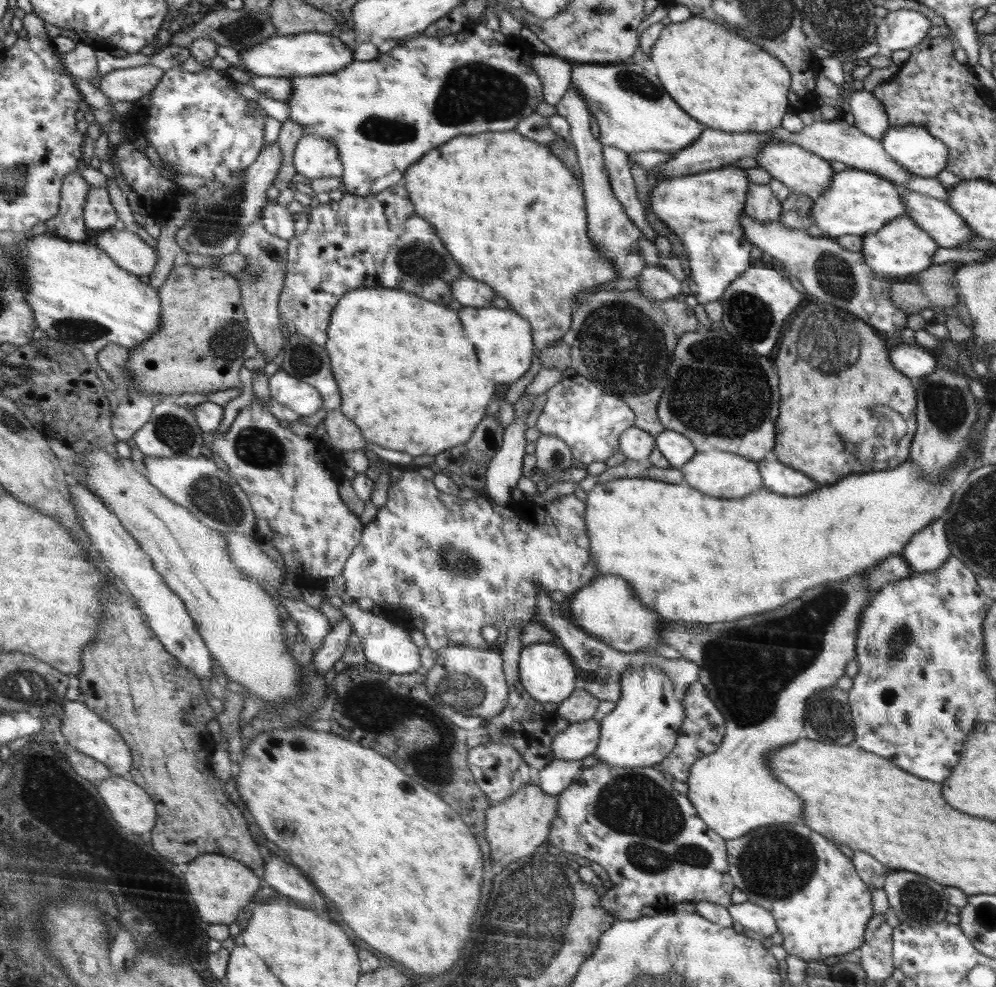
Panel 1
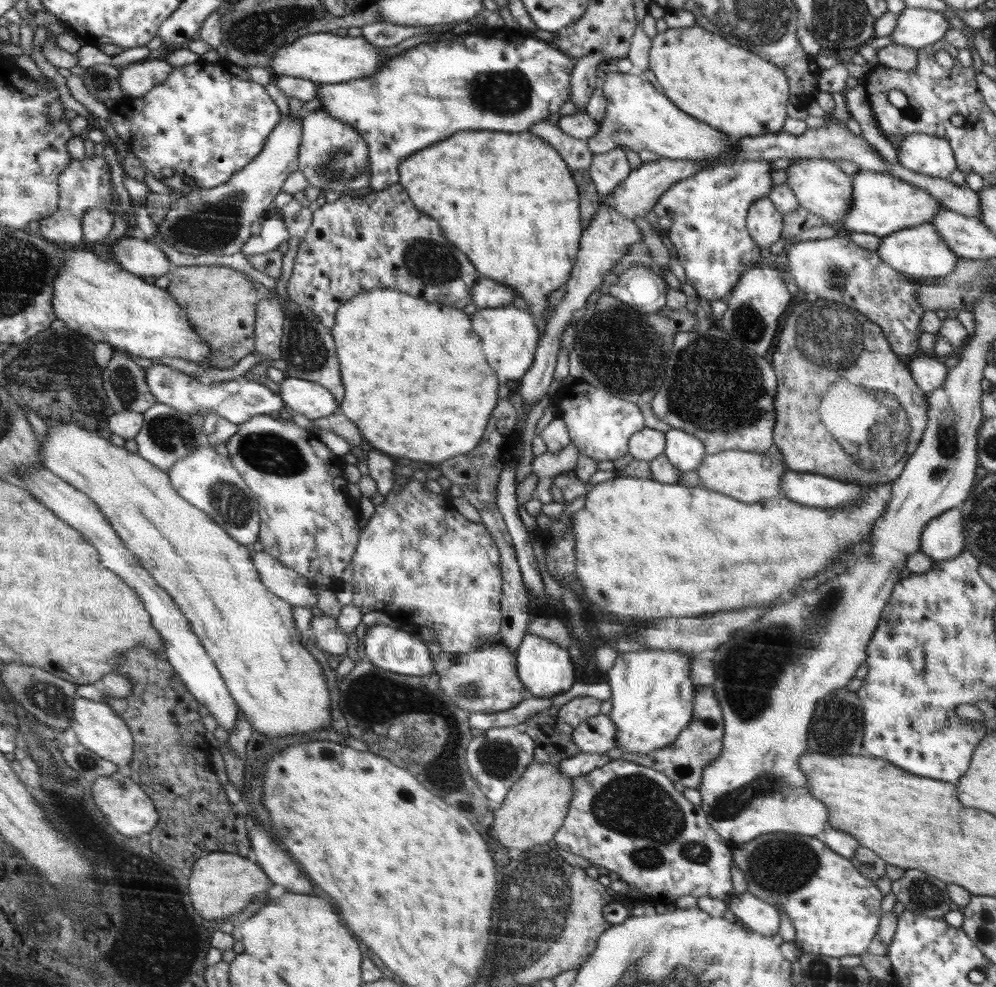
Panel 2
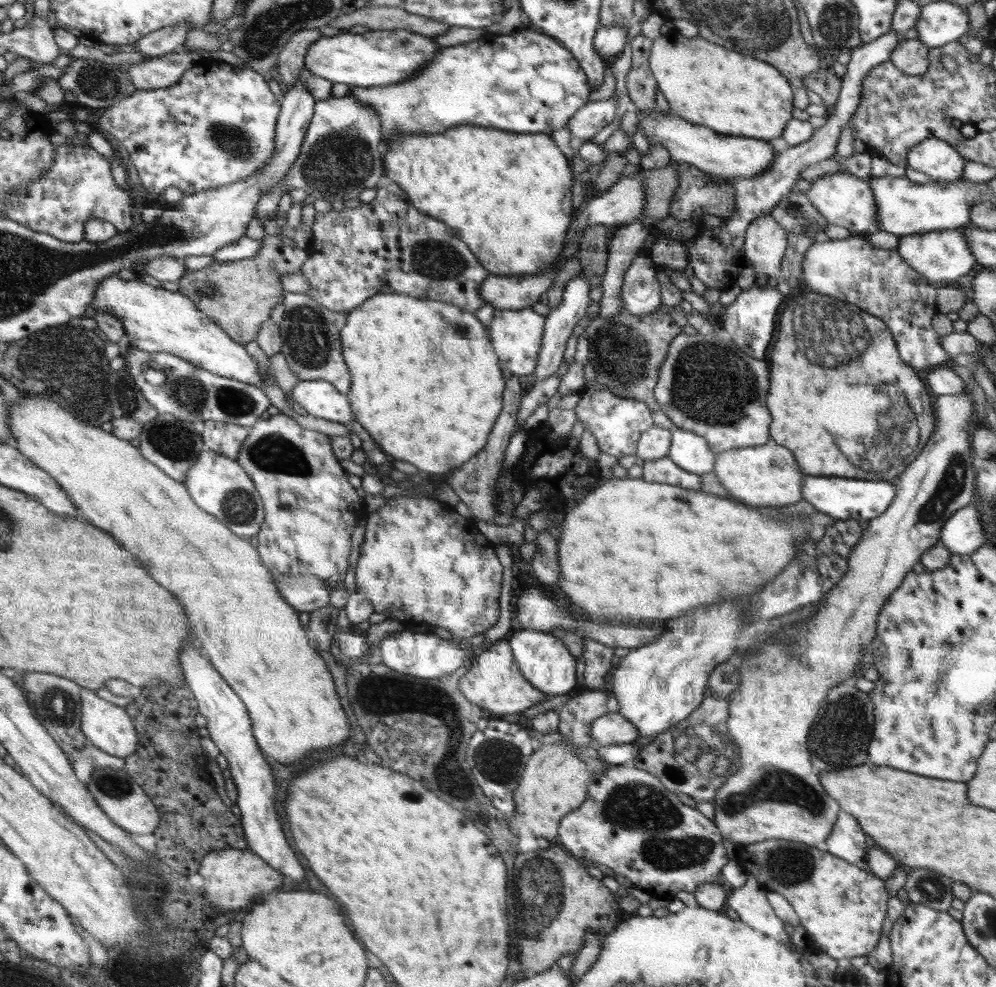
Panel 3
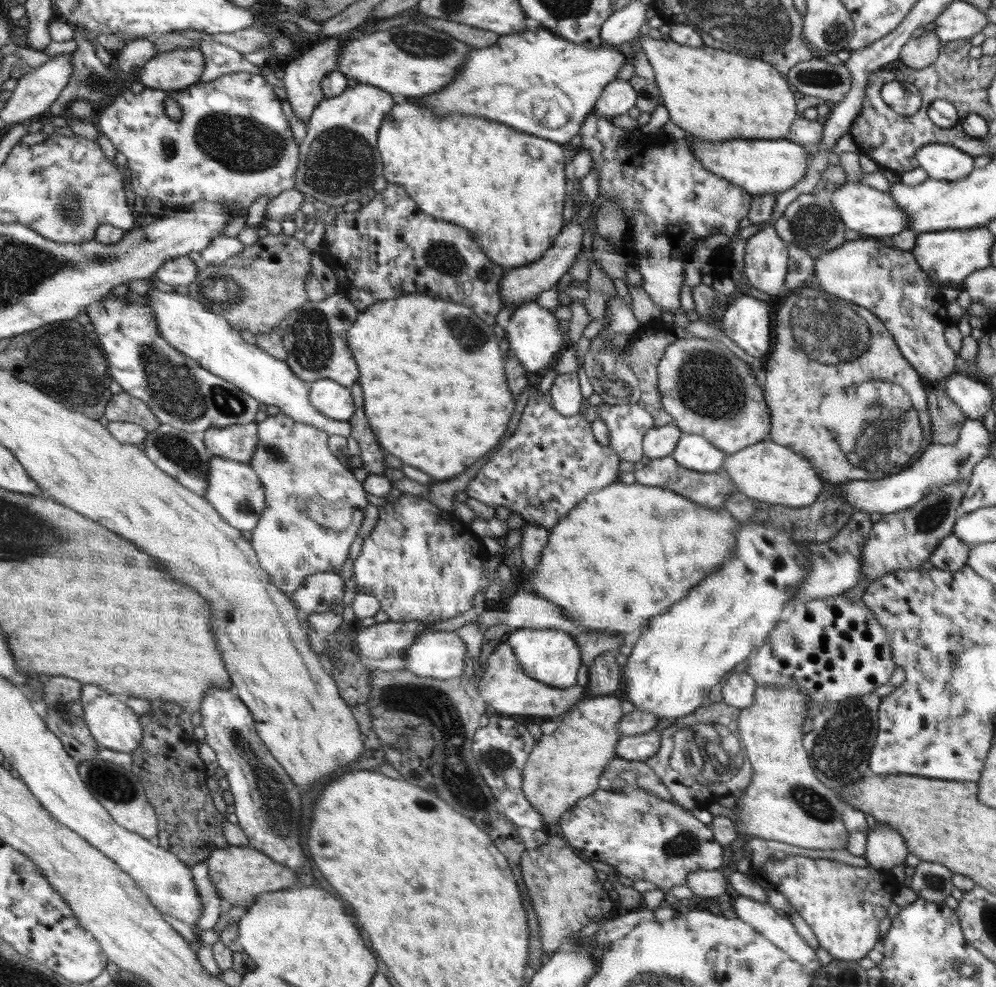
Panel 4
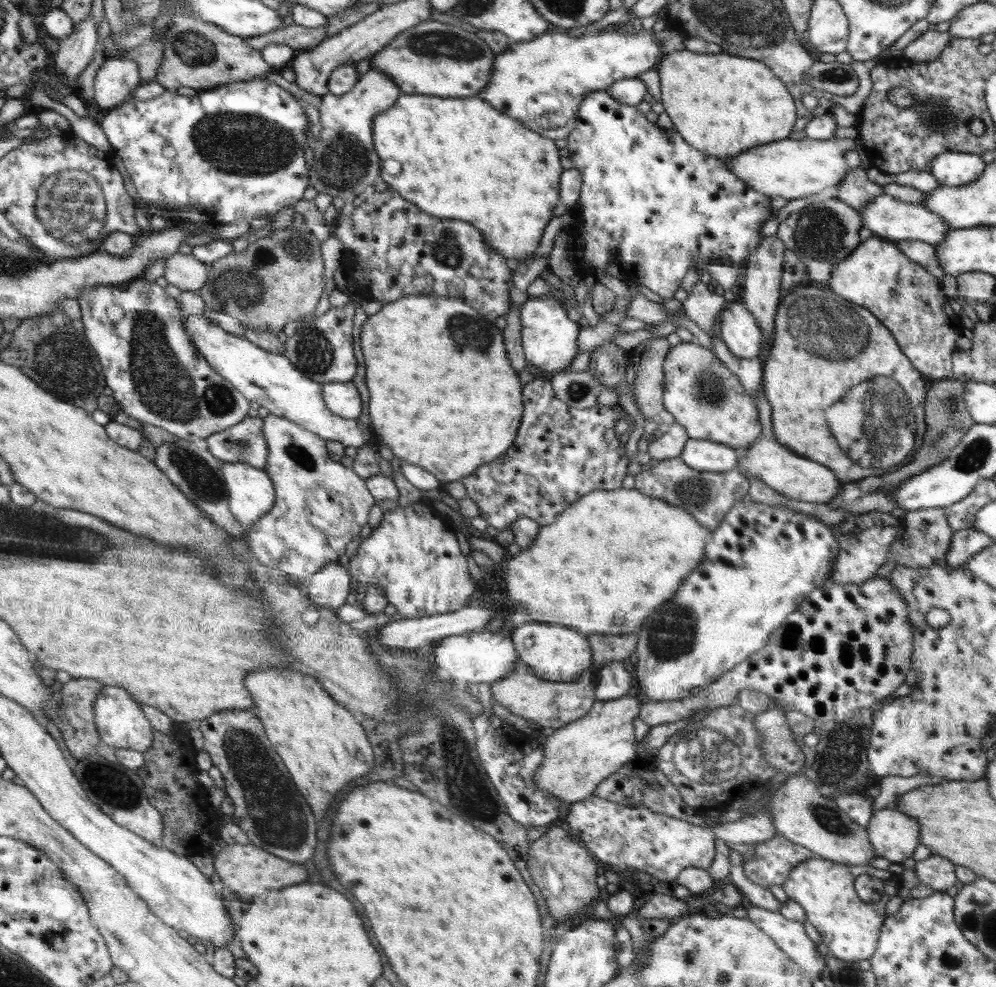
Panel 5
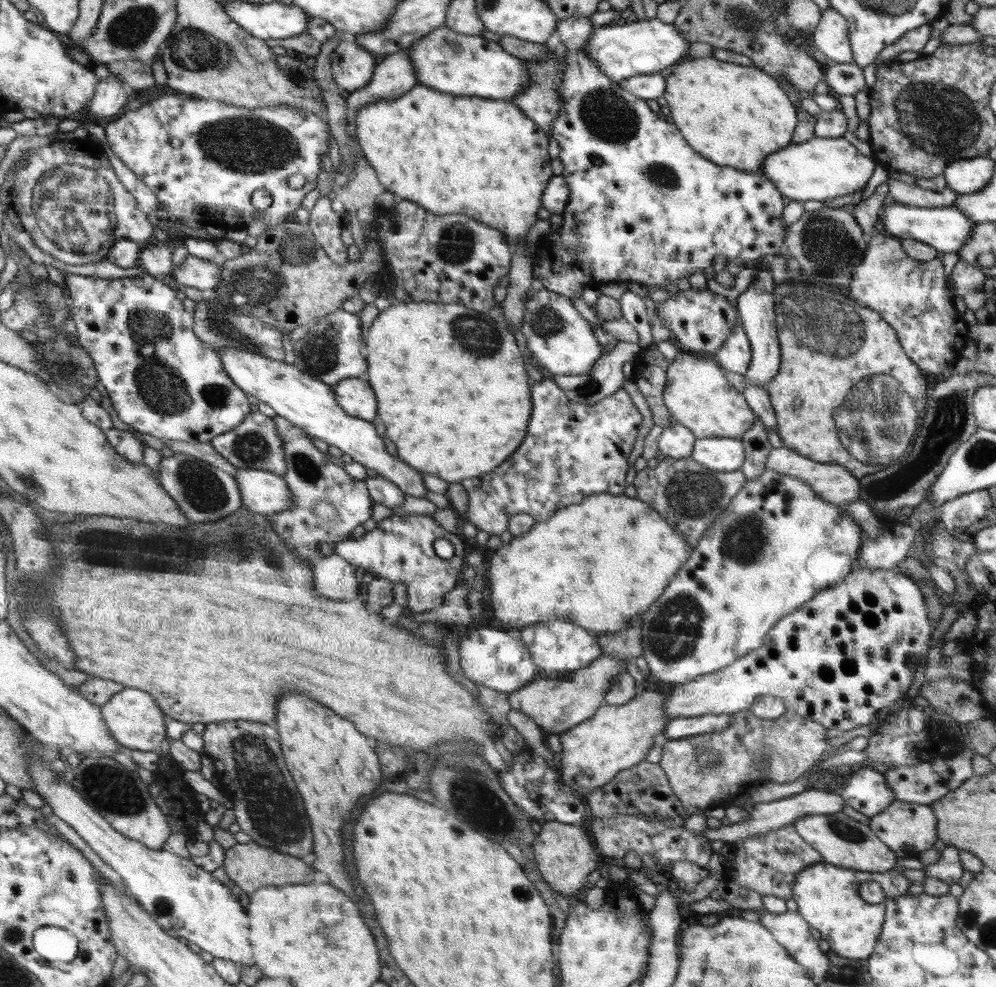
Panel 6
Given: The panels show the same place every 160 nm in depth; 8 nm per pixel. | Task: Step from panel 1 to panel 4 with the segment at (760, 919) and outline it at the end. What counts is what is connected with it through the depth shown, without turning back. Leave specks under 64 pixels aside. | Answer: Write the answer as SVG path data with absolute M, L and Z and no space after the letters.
M740 895L734 898L733 910L744 922L751 923L756 931L760 931L775 946L780 947L808 970L820 968L820 961L814 954L812 947L798 935L798 931L792 925L788 916L779 913L768 904L761 903L756 899Z

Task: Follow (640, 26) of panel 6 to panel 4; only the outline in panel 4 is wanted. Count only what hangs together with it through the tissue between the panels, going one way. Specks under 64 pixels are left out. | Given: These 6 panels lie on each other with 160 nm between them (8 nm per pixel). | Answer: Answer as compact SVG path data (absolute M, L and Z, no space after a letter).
M545 28L526 30L522 34L500 36L498 42L488 48L475 48L464 66L459 69L447 87L423 97L402 98L423 104L436 117L447 112L470 114L490 121L497 121L542 138L551 139L564 145L573 136L579 134L588 114L595 108L596 101L603 94L608 84L617 79L617 74L624 64L631 64L633 52L629 47L612 47L602 45L598 49L588 49L575 42L570 42L560 35L554 35Z

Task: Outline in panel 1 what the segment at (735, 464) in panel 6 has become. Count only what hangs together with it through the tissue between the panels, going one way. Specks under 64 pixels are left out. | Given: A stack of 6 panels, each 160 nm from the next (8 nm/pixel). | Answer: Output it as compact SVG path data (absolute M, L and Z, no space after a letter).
M665 428L662 433L655 435L656 446L668 459L672 467L682 467L698 452L694 443L687 436Z

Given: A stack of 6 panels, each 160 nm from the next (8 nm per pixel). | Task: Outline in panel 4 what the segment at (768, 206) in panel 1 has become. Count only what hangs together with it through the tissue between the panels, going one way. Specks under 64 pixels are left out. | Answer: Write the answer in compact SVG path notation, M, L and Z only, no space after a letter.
M766 225L747 240L745 247L743 272L749 284L775 299L787 273L787 245L772 225Z

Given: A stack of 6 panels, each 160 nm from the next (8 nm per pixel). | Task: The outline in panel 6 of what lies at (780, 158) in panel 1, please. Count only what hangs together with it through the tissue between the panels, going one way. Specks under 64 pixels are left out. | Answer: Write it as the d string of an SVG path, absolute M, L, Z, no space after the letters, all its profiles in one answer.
M893 203L882 208L879 218L884 223L884 232L900 239L916 239L932 246L940 252L958 253L963 244L970 238L972 229L977 225L975 220L964 216L955 206L924 208Z

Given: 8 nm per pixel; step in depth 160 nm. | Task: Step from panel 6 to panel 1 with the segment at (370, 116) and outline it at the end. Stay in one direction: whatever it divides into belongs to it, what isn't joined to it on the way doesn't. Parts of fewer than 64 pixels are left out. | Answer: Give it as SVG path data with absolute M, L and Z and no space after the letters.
M516 130L481 133L478 135L460 135L451 141L440 145L438 149L432 149L422 159L416 161L414 165L407 169L406 176L402 182L403 186L408 186L408 194L412 194L412 202L416 202L416 210L424 214L432 226L436 226L435 233L443 239L443 245L450 251L456 263L460 262L460 271L474 279L479 279L494 289L497 296L506 298L510 308L523 317L534 327L535 349L542 350L559 340L571 330L573 313L578 308L578 296L601 286L606 282L618 280L615 264L610 264L604 256L600 256L593 245L592 238L589 237L589 224L587 214L587 202L584 202L586 194L582 194L582 186L574 174L566 168L562 160L552 154L546 145L538 144L532 139L524 138Z

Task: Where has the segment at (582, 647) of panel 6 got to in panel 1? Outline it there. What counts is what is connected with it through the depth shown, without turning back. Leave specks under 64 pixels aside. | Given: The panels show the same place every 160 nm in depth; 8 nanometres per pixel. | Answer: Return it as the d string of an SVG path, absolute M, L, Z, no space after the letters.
M536 643L523 647L519 656L519 677L525 691L534 700L561 703L573 693L576 670L567 650L558 643Z

